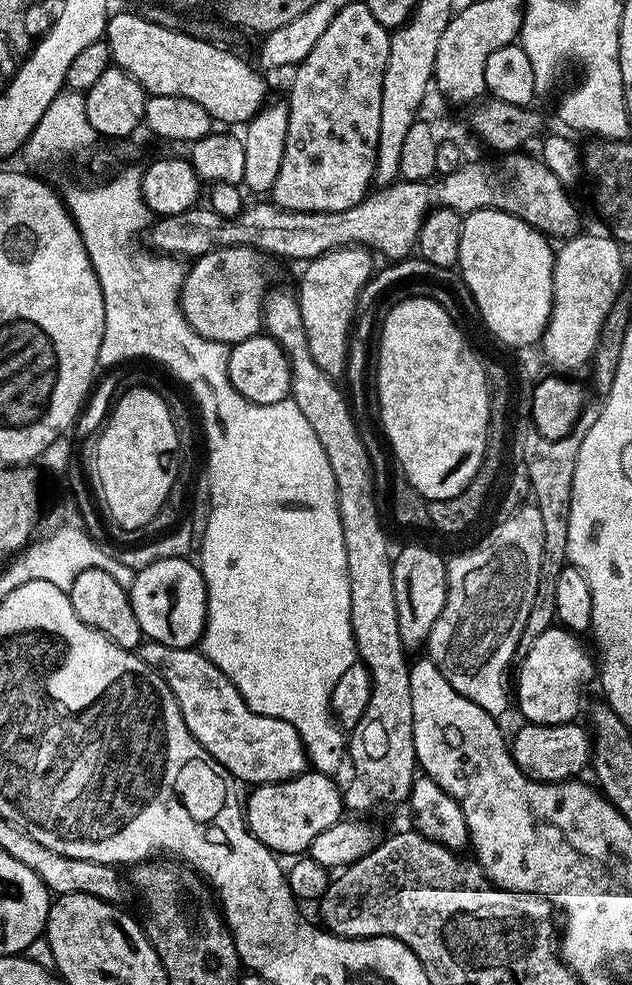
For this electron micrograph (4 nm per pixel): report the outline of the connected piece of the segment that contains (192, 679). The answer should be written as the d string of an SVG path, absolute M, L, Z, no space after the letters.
M148 640L141 643L138 655L146 662L146 666L150 666L160 675L166 686L170 686L170 694L174 694L174 702L182 714L182 722L186 722L186 730L190 730L192 737L231 774L233 780L245 780L248 786L277 784L309 771L308 751L304 749L294 726L290 726L290 722L282 722L282 718L270 718L266 714L250 710L242 694L238 694L234 682L230 682L226 674L222 674L222 670L218 670L218 666L214 666L214 662L210 662L210 658L206 658L203 652L195 647L171 648Z

